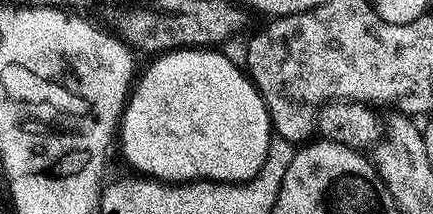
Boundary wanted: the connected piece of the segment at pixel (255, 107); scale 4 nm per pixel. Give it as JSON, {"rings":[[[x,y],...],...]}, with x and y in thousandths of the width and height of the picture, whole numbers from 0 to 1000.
{"rings":[[[425,229],[418,238],[390,238],[365,266],[351,271],[339,313],[339,336],[319,355],[307,421],[296,458],[293,495],[284,505],[279,607],[270,631],[270,687],[284,701],[284,743],[305,780],[305,804],[337,827],[349,846],[365,846],[383,864],[443,864],[462,846],[480,855],[573,855],[605,776],[626,696],[630,598],[626,589],[626,533],[603,453],[603,435],[580,383],[580,355],[559,308],[543,313],[543,294],[524,257],[513,257],[506,229]]]}

